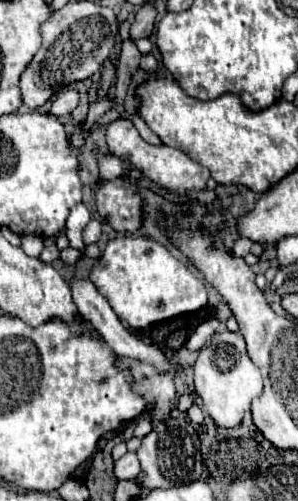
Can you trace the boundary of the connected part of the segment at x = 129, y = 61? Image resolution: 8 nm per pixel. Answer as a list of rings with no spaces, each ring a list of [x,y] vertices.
[[[121,23],[119,27],[119,35],[123,39],[123,51],[121,51],[121,59],[119,59],[119,69],[117,69],[117,93],[115,93],[115,107],[123,113],[123,101],[127,95],[127,87],[131,83],[133,73],[139,67],[139,57],[141,53],[137,51],[135,43],[129,37],[129,23]]]

